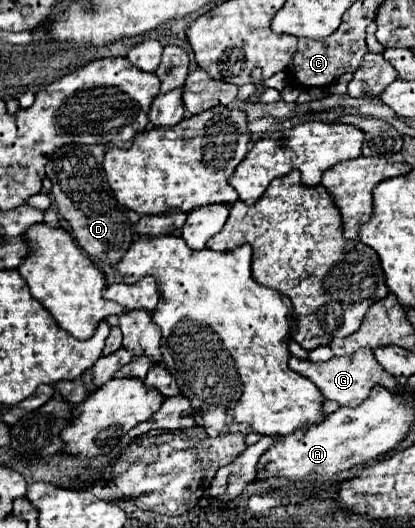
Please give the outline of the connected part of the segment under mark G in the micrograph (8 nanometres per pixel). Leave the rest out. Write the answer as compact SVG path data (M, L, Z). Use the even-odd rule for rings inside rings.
M359 349L351 357L333 357L327 363L313 363L313 361L289 357L289 367L301 373L303 377L311 379L325 399L337 401L341 407L357 407L363 399L367 399L369 389L373 389L375 385L383 385L391 391L397 389L397 381L375 361L371 349Z

